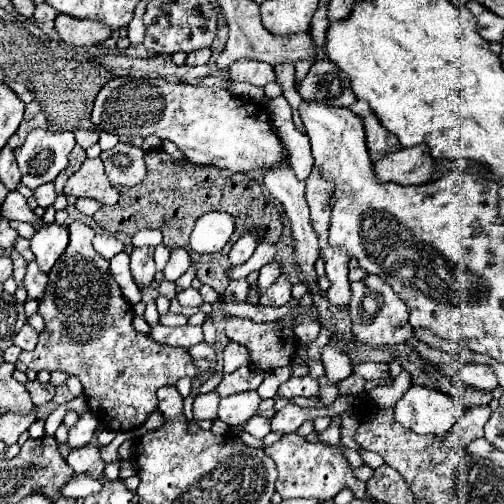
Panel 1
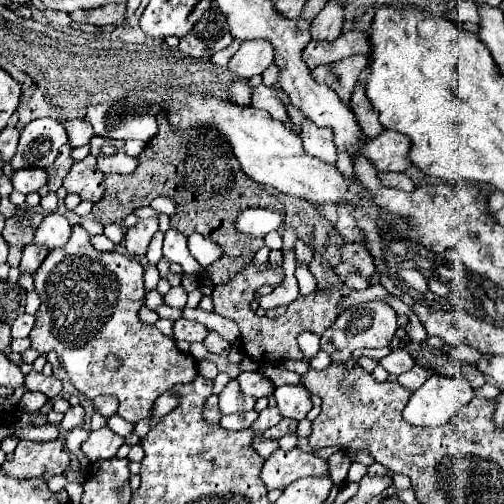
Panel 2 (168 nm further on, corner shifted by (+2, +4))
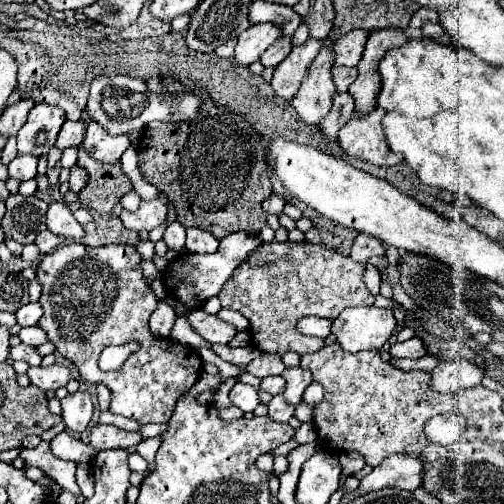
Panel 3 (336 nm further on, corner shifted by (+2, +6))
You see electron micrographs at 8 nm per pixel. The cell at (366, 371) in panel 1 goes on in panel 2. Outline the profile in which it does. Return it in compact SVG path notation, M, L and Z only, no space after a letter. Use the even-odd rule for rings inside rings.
M398 348L398 350L394 350L394 352L390 352L386 358L382 358L380 362L378 362L388 374L402 374L402 372L408 372L408 370L412 370L412 366L414 366L414 360L412 360L412 356L404 350L404 348Z

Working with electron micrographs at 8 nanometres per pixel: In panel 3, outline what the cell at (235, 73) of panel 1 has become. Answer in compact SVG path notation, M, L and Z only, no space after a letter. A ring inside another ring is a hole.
M272 22L254 24L238 36L238 46L236 46L234 58L240 64L248 66L248 64L260 60L262 52L280 36L282 36L282 26L278 26L278 24L272 24Z

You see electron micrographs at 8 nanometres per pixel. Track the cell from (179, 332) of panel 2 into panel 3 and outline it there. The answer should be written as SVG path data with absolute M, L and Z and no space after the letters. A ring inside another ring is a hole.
M192 310L188 316L192 328L212 344L228 344L236 336L236 328L218 316L206 314L204 310Z

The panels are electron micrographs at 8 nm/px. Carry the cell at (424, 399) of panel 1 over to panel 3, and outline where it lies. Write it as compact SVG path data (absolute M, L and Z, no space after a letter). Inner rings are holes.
M466 358L442 360L432 370L432 386L434 390L440 392L456 392L460 388L478 386L482 378L484 378L484 370Z

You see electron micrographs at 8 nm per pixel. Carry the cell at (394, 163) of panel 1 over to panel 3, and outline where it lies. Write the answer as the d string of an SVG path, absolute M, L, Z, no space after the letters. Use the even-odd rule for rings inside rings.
M374 108L372 112L360 116L354 114L340 130L338 142L346 154L372 162L376 166L394 166L402 160L402 154L394 154L384 138L380 120L386 112L382 108Z

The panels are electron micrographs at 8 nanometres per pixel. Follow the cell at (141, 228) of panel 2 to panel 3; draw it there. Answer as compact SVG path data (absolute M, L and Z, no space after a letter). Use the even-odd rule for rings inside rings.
M160 194L154 200L142 200L136 212L122 210L120 218L124 226L130 230L136 230L136 232L148 230L150 232L152 228L166 222L166 214L168 214L168 196Z

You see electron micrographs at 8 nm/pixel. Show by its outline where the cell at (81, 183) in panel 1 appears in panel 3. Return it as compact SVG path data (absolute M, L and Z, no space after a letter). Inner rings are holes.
M74 166L70 170L70 180L68 182L70 182L70 190L78 194L88 184L88 172L84 168L80 168L80 166Z

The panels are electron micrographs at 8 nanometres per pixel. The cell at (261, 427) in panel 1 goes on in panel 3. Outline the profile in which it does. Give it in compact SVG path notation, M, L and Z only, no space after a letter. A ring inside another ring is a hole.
M278 394L268 402L268 416L276 422L288 422L290 416L294 416L294 406L286 404L284 396Z

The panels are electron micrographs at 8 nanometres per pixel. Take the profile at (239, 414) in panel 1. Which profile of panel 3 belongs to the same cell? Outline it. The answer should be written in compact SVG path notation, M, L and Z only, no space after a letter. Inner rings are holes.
M236 382L236 386L230 392L230 400L242 412L252 412L258 404L262 404L262 400L258 396L258 390L248 386L248 384L242 384L242 382Z

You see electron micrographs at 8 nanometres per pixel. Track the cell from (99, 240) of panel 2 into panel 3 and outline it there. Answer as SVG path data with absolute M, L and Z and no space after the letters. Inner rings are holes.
M52 202L46 214L46 226L50 232L66 238L82 238L84 230L72 216L72 210L64 202Z

